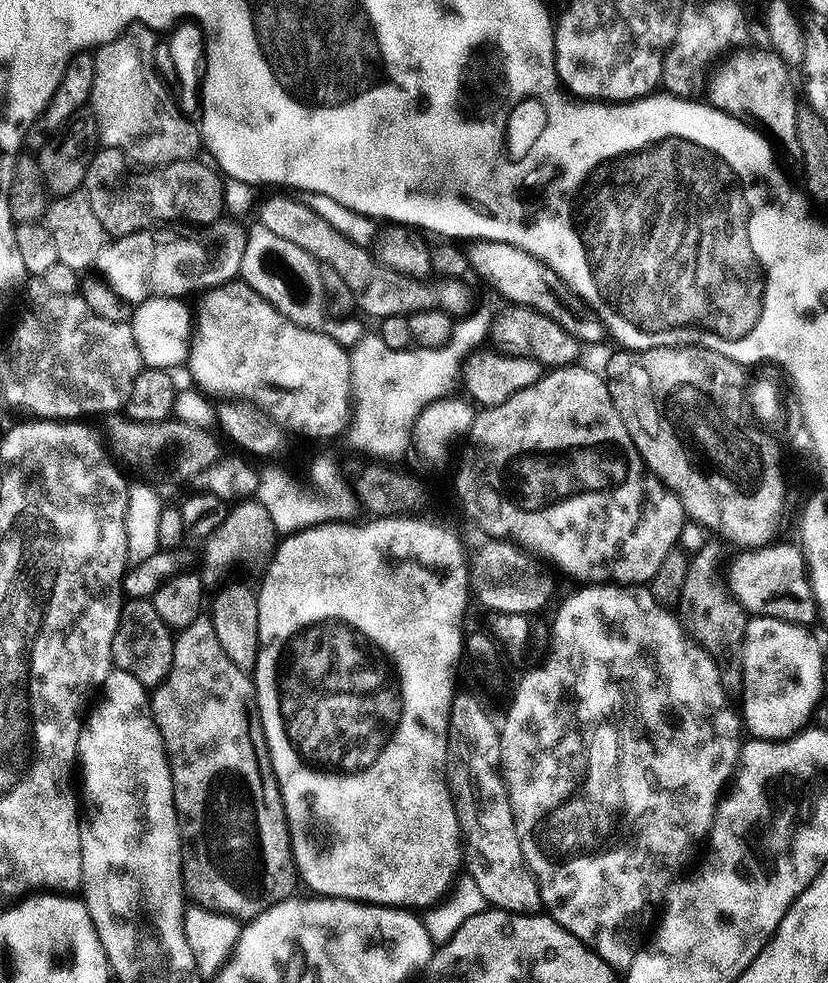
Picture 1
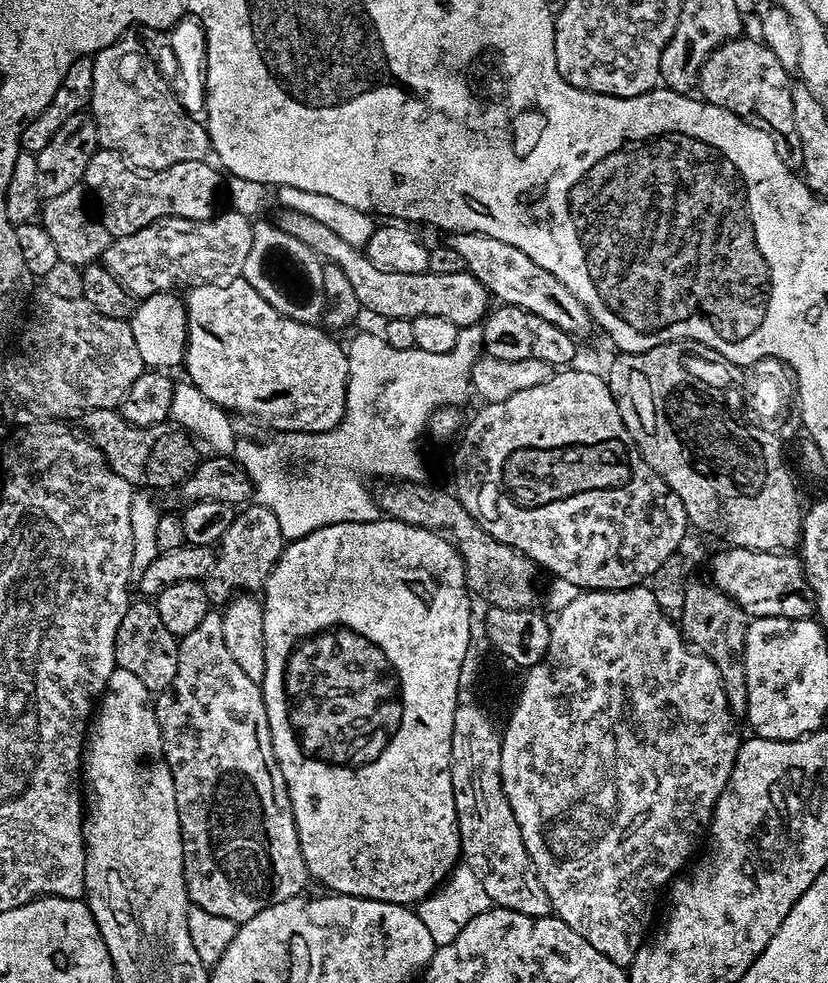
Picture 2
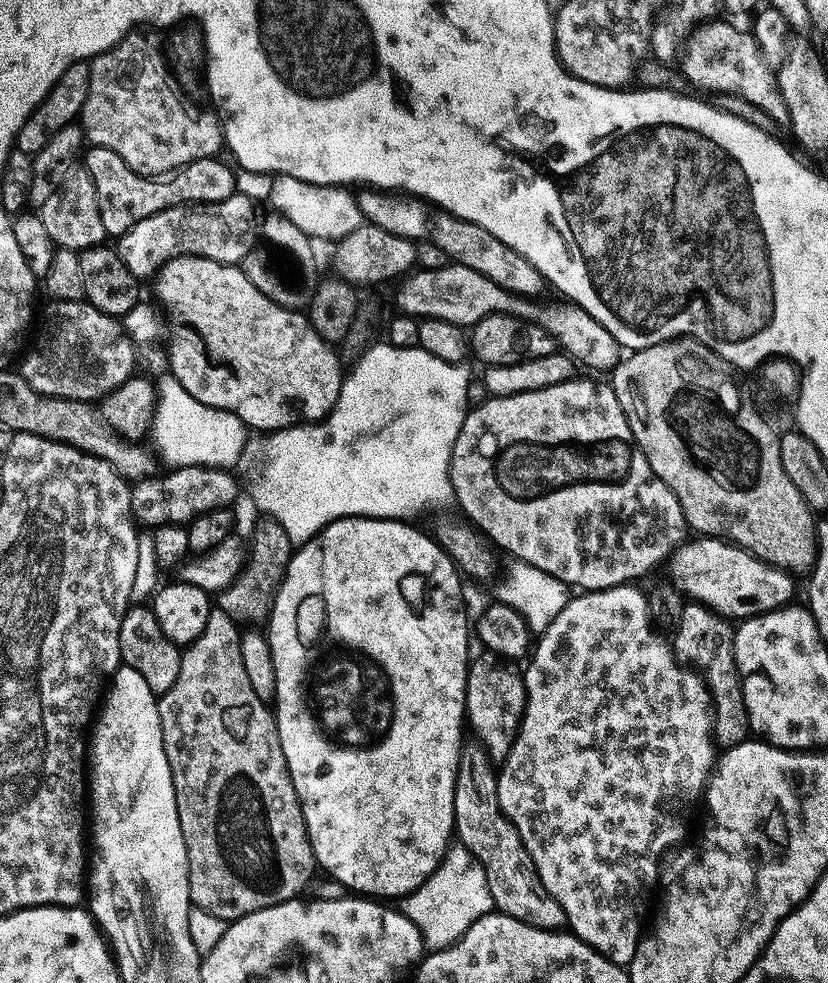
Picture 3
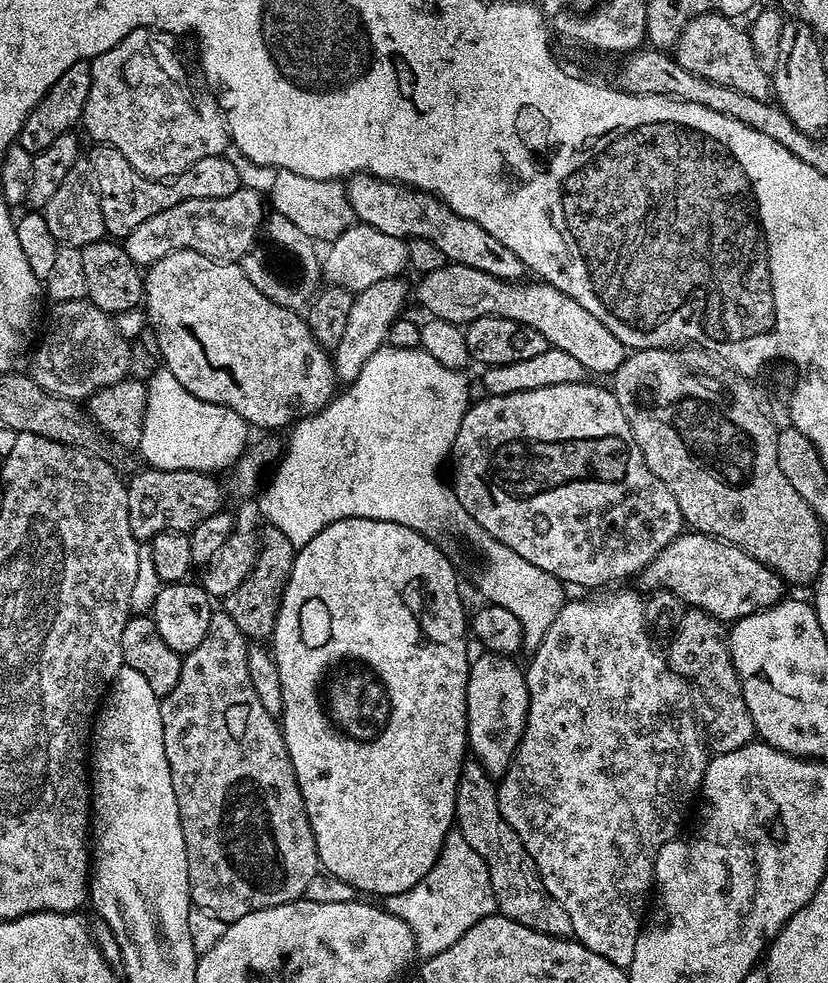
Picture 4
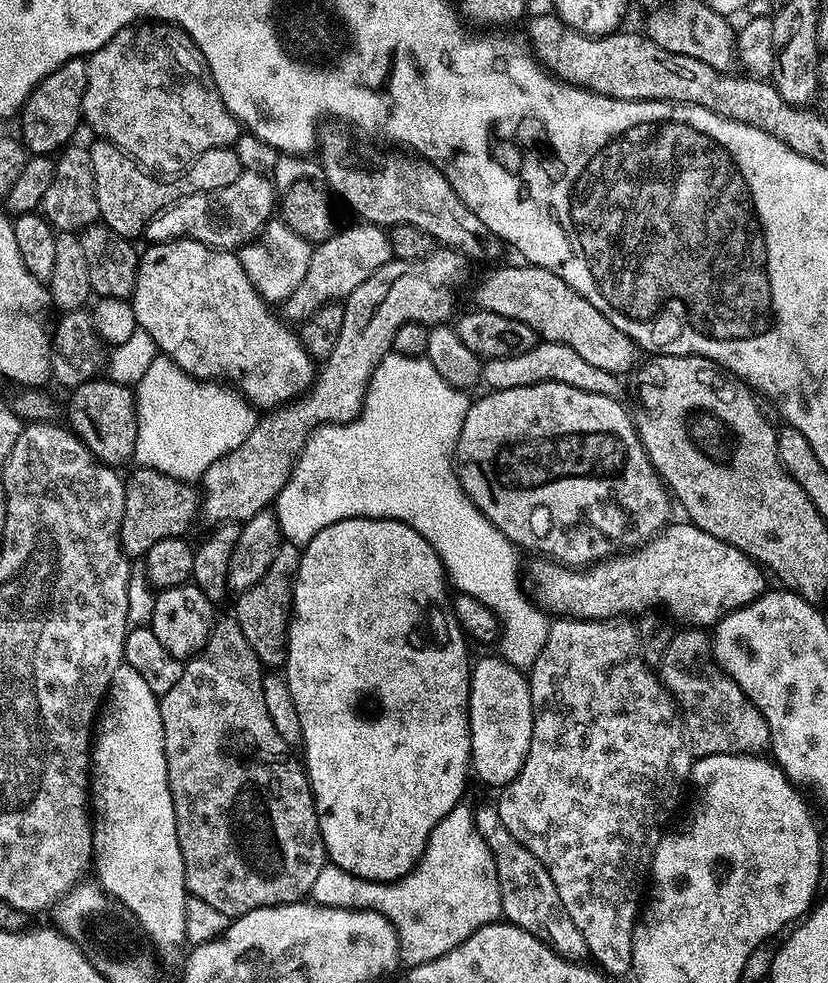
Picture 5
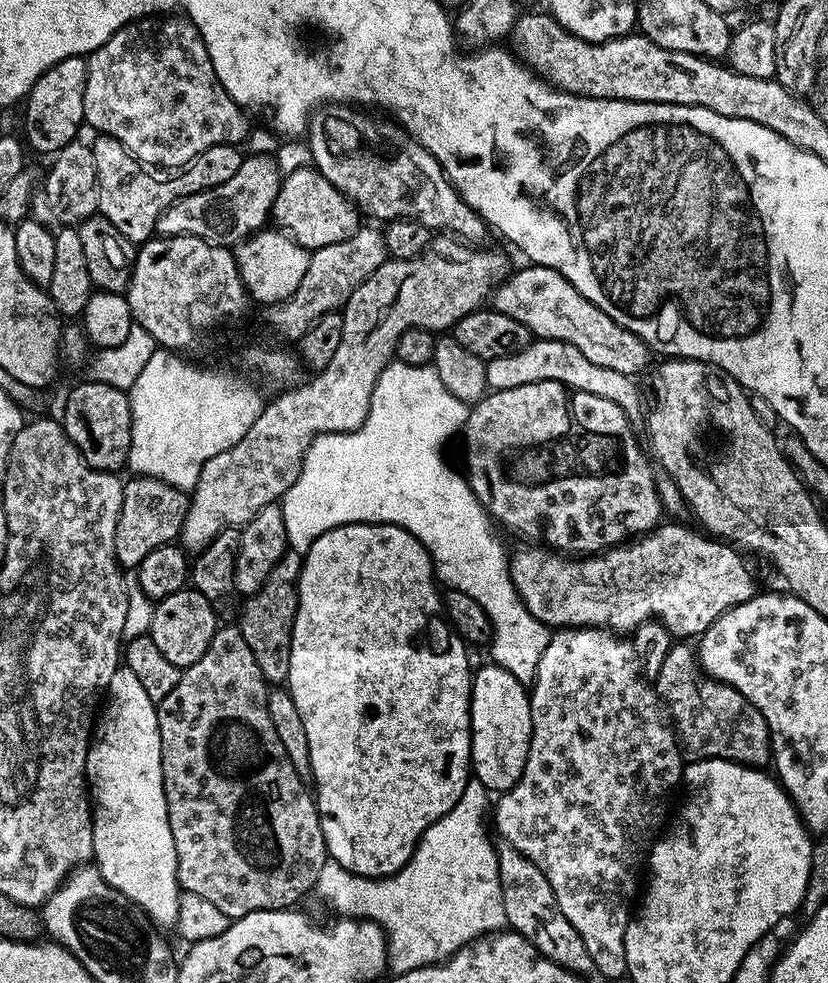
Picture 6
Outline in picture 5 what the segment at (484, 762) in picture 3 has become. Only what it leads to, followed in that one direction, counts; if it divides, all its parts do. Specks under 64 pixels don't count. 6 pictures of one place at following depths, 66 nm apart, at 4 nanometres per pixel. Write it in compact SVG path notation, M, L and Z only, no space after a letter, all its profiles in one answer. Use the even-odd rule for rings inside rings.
M495 803L475 806L472 821L494 858L503 919L534 934L534 938L550 945L559 956L567 956L574 961L587 957L586 942L578 931L578 926L574 926L570 914L566 914L566 906L562 906L562 898L558 898L558 890L554 890L554 882L546 866L542 866L542 862L538 862L538 858L534 858L534 854L530 854L530 850L526 850L526 846L522 846L522 842L518 842L514 834L510 834L510 830L506 830Z

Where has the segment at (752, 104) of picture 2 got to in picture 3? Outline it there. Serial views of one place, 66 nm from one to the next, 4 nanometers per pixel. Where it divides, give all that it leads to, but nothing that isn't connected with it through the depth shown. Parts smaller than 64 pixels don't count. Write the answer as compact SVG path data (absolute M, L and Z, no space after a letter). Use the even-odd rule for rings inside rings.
M724 18L701 25L689 37L683 60L684 76L694 87L704 92L716 92L720 96L737 96L758 106L758 110L762 110L762 114L766 114L773 125L787 125L788 107L776 87L776 72L762 56L762 50L751 31L744 29L743 32L727 24Z

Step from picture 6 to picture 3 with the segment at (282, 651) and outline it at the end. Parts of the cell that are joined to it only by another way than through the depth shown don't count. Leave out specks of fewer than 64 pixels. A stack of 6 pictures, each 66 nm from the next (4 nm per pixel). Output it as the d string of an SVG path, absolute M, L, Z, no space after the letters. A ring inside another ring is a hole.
M262 518L260 520L252 532L250 548L248 544L245 564L242 566L233 583L221 591L218 596L218 599L220 599L218 600L218 607L226 614L230 614L230 618L237 622L260 619L260 621L263 621L269 615L276 590L280 587L284 579L284 570L288 568L288 563L292 559L294 551L292 539L286 534L286 530L283 530L282 526L278 525L276 520L271 518Z

